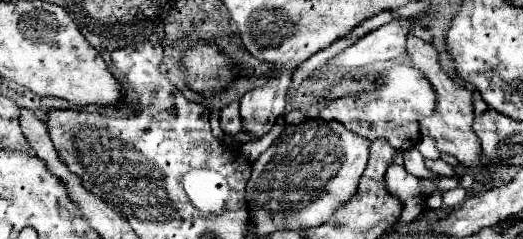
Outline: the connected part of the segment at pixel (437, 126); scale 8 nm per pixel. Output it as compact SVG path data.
M409 37L407 41L407 53L413 57L413 59L425 59L425 67L415 67L419 71L423 71L427 75L427 79L431 81L431 85L435 87L435 93L439 95L439 105L435 107L433 115L429 119L423 119L421 123L421 133L423 135L429 135L435 139L437 147L441 151L447 151L445 147L451 147L451 153L453 157L459 159L459 163L463 163L465 167L473 169L473 171L479 171L479 173L485 173L487 167L483 167L481 163L481 143L479 143L479 137L475 135L473 131L473 119L475 119L475 111L473 111L473 91L467 89L465 85L453 81L439 65L439 55L437 55L437 49L429 43L423 43L421 39L417 37Z

